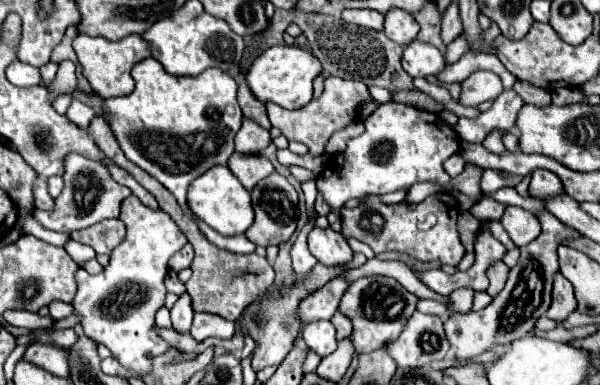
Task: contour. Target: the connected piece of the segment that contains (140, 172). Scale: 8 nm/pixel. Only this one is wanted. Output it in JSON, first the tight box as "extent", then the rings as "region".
{"extent":[88,115,274,321],"region":[[[96,115],[92,119],[92,123],[88,125],[88,133],[94,139],[94,143],[104,151],[104,155],[108,159],[114,159],[114,163],[118,163],[130,175],[134,175],[134,179],[156,197],[158,205],[172,217],[172,221],[188,237],[188,243],[194,247],[196,255],[194,255],[194,261],[190,265],[192,277],[186,283],[186,289],[192,295],[192,307],[194,307],[194,311],[208,311],[208,313],[216,313],[216,315],[220,315],[220,317],[224,317],[228,321],[238,321],[238,317],[242,315],[244,307],[248,303],[252,303],[256,297],[260,297],[262,293],[266,293],[274,285],[274,269],[270,267],[270,263],[266,261],[266,257],[258,257],[256,253],[234,255],[234,253],[226,253],[226,251],[222,251],[218,247],[212,247],[208,243],[208,239],[204,239],[204,235],[200,233],[198,225],[194,221],[186,219],[184,211],[180,211],[180,205],[176,203],[176,199],[172,199],[172,195],[166,191],[166,187],[160,187],[160,183],[156,183],[156,179],[152,179],[152,175],[148,175],[144,169],[136,167],[132,161],[126,159],[124,151],[116,143],[116,137],[114,137],[108,121],[102,115]]]}

